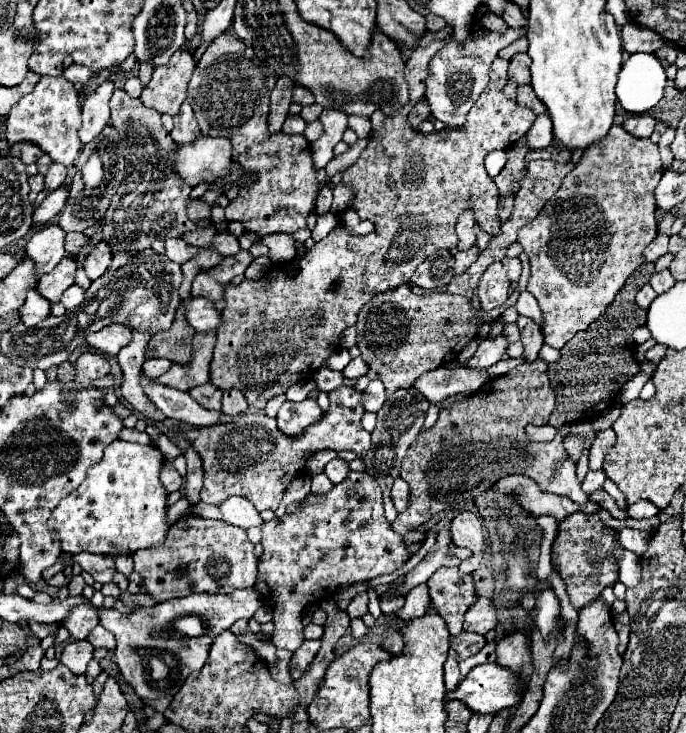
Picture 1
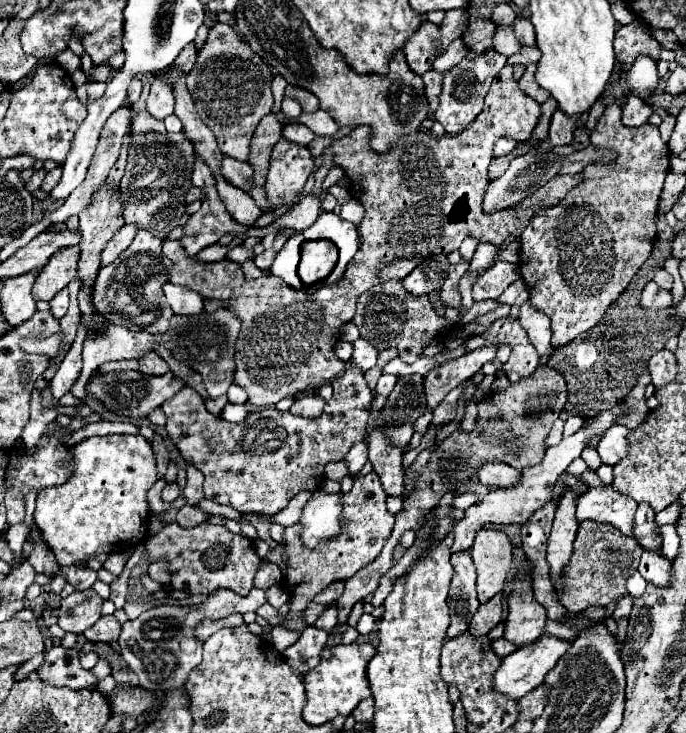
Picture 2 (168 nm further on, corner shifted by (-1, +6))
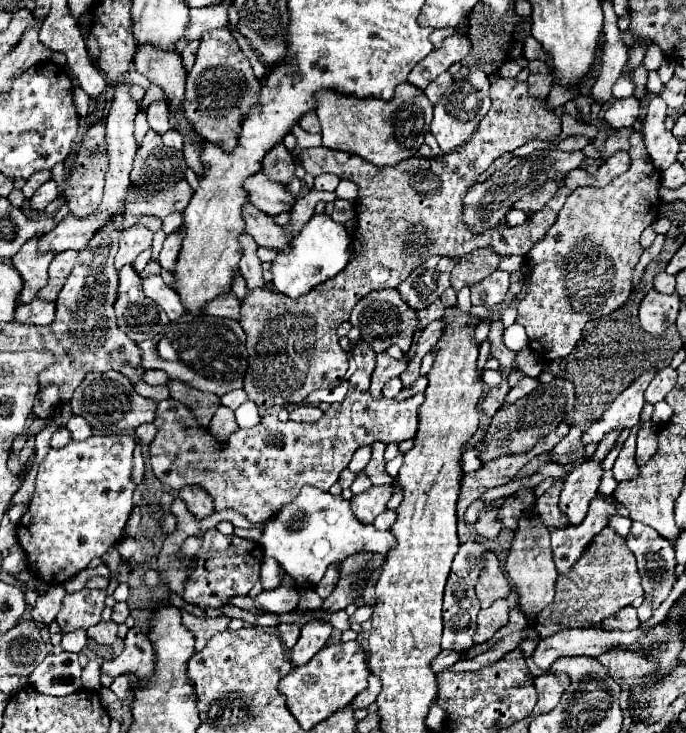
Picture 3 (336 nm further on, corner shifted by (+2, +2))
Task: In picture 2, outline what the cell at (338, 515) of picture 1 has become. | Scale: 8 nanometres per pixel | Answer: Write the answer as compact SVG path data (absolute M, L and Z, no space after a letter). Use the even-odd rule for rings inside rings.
M375 471L367 475L353 477L353 487L349 493L341 493L343 497L343 517L345 523L341 525L341 533L333 539L321 539L321 543L313 549L305 547L301 541L301 523L295 523L291 527L285 527L285 543L283 543L283 557L285 557L285 587L291 593L289 599L289 613L285 619L285 629L303 633L307 623L303 617L305 607L313 601L313 597L323 591L333 581L347 581L353 577L361 567L373 563L385 541L391 537L391 529L395 523L395 517L387 511L385 505L385 491L381 487L379 475Z

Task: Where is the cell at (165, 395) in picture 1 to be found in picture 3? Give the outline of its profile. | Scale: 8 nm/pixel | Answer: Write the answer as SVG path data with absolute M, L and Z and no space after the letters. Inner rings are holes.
M252 401L242 403L242 407L238 407L234 413L240 427L254 427L260 423L260 411Z

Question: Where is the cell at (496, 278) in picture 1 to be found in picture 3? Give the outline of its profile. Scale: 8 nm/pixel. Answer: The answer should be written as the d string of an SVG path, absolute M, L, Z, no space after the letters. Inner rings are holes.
M494 271L494 275L488 275L486 279L482 279L482 283L476 283L472 287L472 305L498 305L504 301L508 287L510 275L506 271Z

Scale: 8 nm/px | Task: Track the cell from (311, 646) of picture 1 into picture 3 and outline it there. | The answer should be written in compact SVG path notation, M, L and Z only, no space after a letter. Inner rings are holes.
M318 619L308 621L302 627L298 643L290 651L292 663L294 665L308 663L326 645L326 641L330 639L330 633L332 633L332 625L328 621L318 621Z

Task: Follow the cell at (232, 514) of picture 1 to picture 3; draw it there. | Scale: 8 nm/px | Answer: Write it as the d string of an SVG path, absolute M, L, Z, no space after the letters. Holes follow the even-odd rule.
M304 485L298 497L306 499L306 503L294 501L266 521L266 543L260 545L264 549L264 555L274 557L284 567L284 571L302 587L318 585L330 565L342 565L342 561L350 555L364 551L386 555L394 545L394 537L390 533L378 533L372 525L362 525L354 517L350 501L346 501L342 495L332 495L312 485ZM294 517L302 519L304 529L292 529Z

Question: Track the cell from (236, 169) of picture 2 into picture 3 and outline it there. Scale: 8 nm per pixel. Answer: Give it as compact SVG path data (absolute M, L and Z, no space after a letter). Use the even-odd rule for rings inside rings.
M262 171L246 181L246 191L248 199L268 215L290 213L296 203L296 197L286 191L286 185L268 179Z

